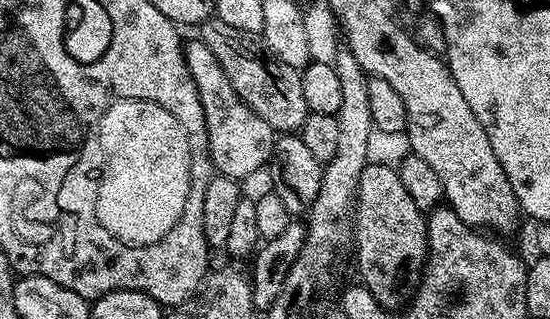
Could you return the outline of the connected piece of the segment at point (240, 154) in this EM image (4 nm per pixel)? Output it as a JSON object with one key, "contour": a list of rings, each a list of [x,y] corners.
{"contour":[[[199,39],[189,40],[184,58],[202,99],[208,128],[208,156],[215,172],[222,177],[237,179],[254,176],[263,165],[265,168],[271,162],[274,130],[268,126],[266,119],[254,115],[252,108],[234,91],[230,79],[226,79],[226,71],[222,71],[222,63],[214,59],[214,51],[210,51],[208,45]]]}

